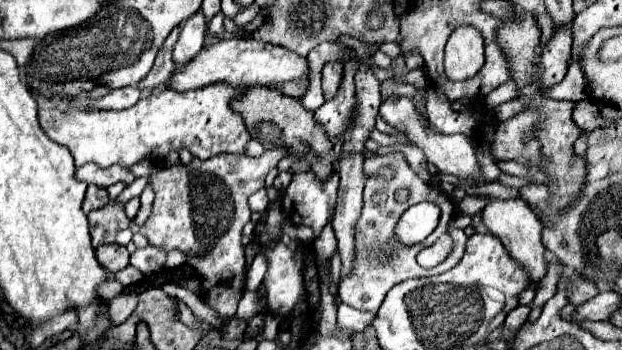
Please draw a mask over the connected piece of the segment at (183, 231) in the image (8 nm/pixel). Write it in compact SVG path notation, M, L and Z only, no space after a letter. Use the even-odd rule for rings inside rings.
M269 149L259 157L227 153L215 155L207 161L193 157L189 165L177 163L149 175L155 201L141 233L147 237L149 245L185 253L187 265L191 265L203 281L205 305L209 305L221 319L231 319L235 315L245 287L245 251L241 245L241 231L251 217L247 199L265 185L269 169L277 167L277 163L289 153L291 151L287 149Z

